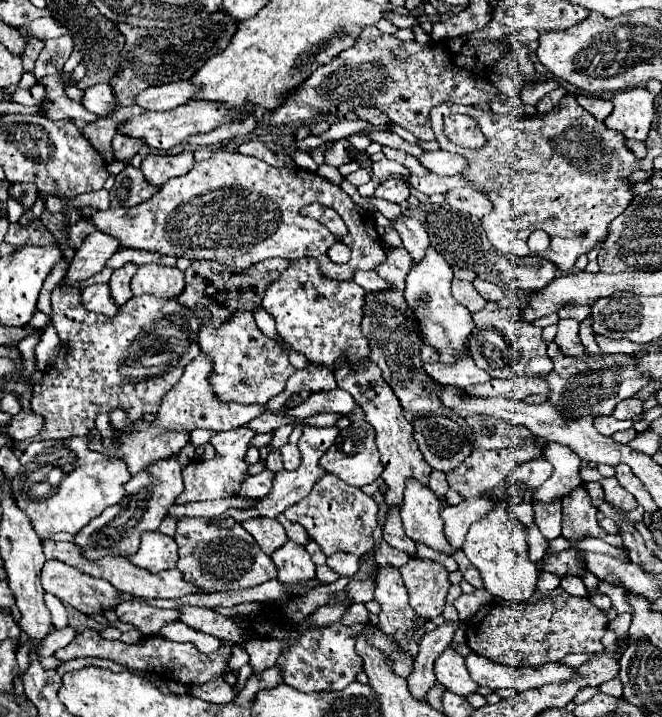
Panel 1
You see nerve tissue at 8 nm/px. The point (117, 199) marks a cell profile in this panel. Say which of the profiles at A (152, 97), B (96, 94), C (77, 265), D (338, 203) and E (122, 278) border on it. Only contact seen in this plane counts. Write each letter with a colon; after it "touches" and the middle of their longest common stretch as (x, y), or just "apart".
A: apart
B: apart
C: apart
D: touches (133, 205)
E: apart

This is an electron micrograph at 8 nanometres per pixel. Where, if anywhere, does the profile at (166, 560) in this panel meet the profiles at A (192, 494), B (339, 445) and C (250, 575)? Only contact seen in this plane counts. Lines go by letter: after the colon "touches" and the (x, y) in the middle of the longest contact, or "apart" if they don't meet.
A: apart
B: apart
C: touches (177, 551)

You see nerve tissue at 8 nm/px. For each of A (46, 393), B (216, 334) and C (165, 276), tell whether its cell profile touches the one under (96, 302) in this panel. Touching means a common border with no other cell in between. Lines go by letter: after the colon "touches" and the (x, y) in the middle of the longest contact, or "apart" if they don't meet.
A: touches (95, 311)
B: apart
C: apart

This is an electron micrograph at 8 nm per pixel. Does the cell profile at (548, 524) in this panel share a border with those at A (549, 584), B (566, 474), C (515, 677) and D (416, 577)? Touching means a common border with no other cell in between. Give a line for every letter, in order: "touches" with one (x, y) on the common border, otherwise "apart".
A: apart
B: touches (546, 502)
C: apart
D: apart

